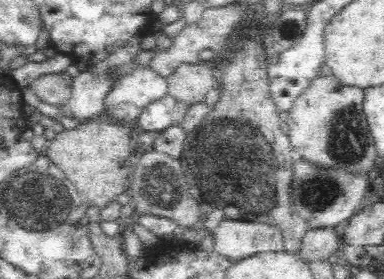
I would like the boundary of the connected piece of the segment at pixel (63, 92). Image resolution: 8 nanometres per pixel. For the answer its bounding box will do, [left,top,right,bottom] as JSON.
[29,73,72,108]

